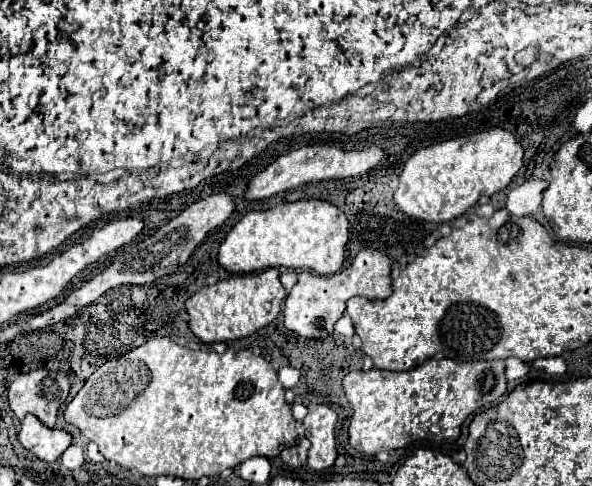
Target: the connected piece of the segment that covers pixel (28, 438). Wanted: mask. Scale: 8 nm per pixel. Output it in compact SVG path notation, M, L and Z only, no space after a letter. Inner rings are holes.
M32 414L20 422L18 440L28 452L32 452L36 458L44 462L56 462L62 456L62 452L72 444L72 436L68 432L46 428Z

